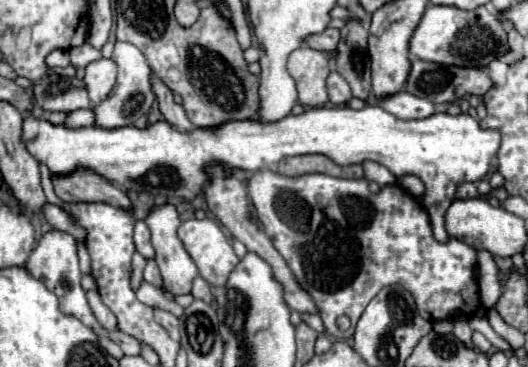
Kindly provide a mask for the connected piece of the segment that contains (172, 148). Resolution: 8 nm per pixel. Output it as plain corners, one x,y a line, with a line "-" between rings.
366,104
362,110
352,110
348,106
342,108
310,108
302,112
300,116
290,114
288,118
282,118
280,122
262,124
258,120
248,122
226,122
224,126
218,126
216,130
192,130
192,132
178,132
168,122
156,122
148,124
144,130
138,130
136,126
122,126
122,128
102,128
102,126
84,126
84,128
68,128
64,124
52,124
48,120
40,120
34,116
28,116
22,126
22,142
26,150
40,162
46,164
52,176
68,176
78,166
94,170
98,176
106,178
108,182
116,182
120,188
128,190
142,190
152,192
154,196
168,198
186,198
192,200
198,196
206,184
204,166
208,162
222,162
228,170
244,170
244,172
256,172
270,166
276,166
286,156
298,156
298,154
326,154
340,166
348,164
362,164
364,160
374,160
382,166
386,166
396,178
402,176
418,176
424,186
424,208
430,214
434,238
438,242
448,240
448,232
444,228
444,212
454,200
456,186
460,182
476,182
486,176
490,168
492,156
496,156
496,150
500,148
500,134
496,130
482,130
478,120
460,114
434,114
432,118
424,120
400,120
394,114
386,112
382,106
370,106

